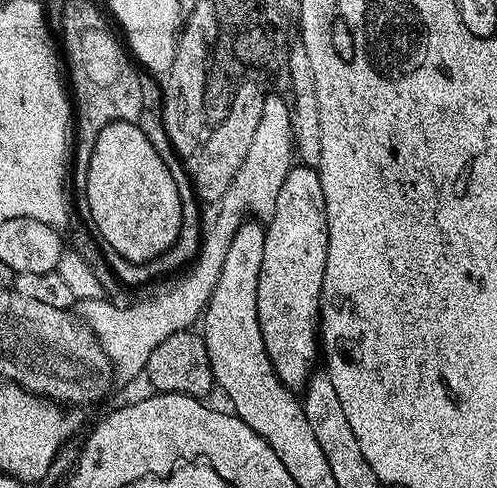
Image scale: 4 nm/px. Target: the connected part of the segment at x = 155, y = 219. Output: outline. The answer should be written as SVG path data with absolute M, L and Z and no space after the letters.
M116 121L100 131L92 149L92 157L88 161L84 198L86 207L90 210L88 219L97 238L114 243L114 247L118 247L118 251L126 251L130 259L147 259L151 264L158 251L166 247L167 243L176 241L176 237L182 234L180 193L172 182L172 173L168 173L168 165L160 161L160 153L152 149L152 141L148 141L148 137L136 123Z

